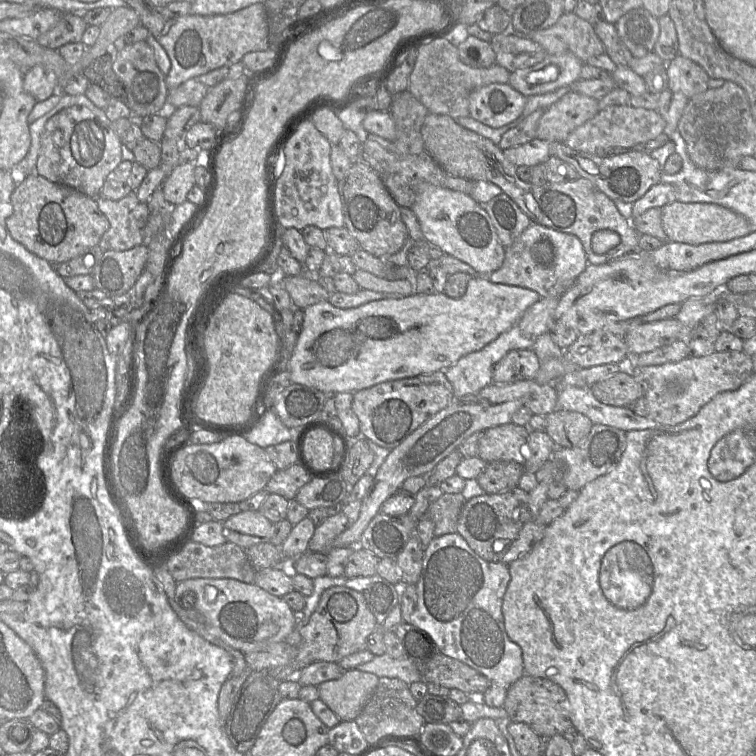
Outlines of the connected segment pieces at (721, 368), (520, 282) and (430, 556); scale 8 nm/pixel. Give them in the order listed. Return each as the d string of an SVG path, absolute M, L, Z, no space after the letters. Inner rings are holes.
M714 351L712 354L703 357L688 356L678 362L642 367L630 367L631 358L627 362L627 368L631 370L634 378L643 387L643 397L648 406L648 417L659 424L670 426L681 424L695 416L717 394L739 389L754 373L752 357L743 351Z
M531 223L514 243L504 249L502 266L487 277L494 284L533 290L541 298L559 298L571 288L588 264L587 255L579 238Z
M459 534L434 537L424 549L422 570L416 583L417 604L411 624L426 632L446 656L477 670L490 681L483 698L489 707L503 707L508 687L524 673L521 648L510 640L505 630L502 602L510 581L509 566L487 562L478 556Z

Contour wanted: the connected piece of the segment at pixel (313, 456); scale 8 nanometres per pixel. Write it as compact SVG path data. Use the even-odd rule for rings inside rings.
M314 429L305 438L304 454L314 468L320 471L329 471L335 463L336 445L326 431Z

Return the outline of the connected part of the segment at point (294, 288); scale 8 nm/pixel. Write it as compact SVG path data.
M303 275L282 277L282 284L289 293L293 304L299 309L305 309L319 302L328 301L330 296L317 282Z

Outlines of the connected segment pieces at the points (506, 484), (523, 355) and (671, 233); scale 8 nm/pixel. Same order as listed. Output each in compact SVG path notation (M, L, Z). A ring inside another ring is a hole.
M495 461L487 463L476 480L486 494L499 494L517 487L523 473L522 465L514 461Z
M531 349L508 352L495 364L492 371L492 383L513 384L535 379L540 369L540 361Z
M675 201L661 208L662 227L666 242L699 245L710 242L726 242L752 232L748 220L742 215L712 203L682 203Z

